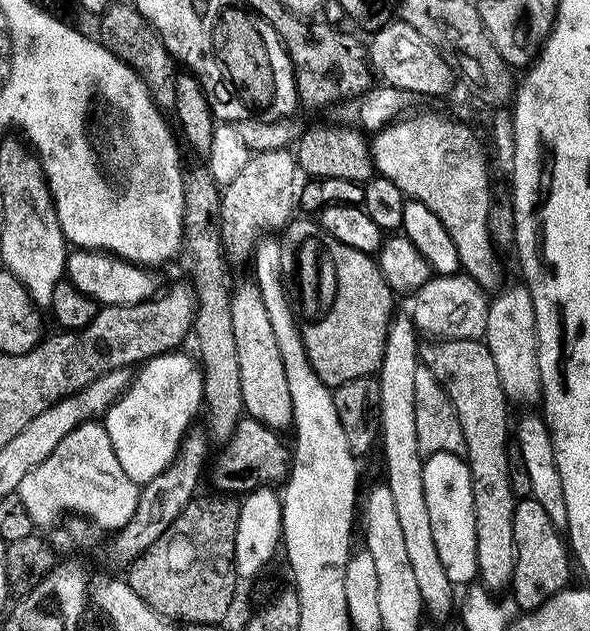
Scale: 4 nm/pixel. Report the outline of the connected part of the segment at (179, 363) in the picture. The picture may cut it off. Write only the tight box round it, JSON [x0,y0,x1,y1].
[102,350,204,485]

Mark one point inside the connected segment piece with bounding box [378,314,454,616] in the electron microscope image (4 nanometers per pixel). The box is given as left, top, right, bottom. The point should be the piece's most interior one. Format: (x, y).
(404, 464)

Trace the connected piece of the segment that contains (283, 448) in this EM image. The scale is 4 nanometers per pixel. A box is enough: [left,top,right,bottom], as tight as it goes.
[212,415,290,494]

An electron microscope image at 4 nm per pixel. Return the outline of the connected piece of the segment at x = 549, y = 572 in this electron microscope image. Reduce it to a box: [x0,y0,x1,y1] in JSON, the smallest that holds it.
[510,498,574,610]

